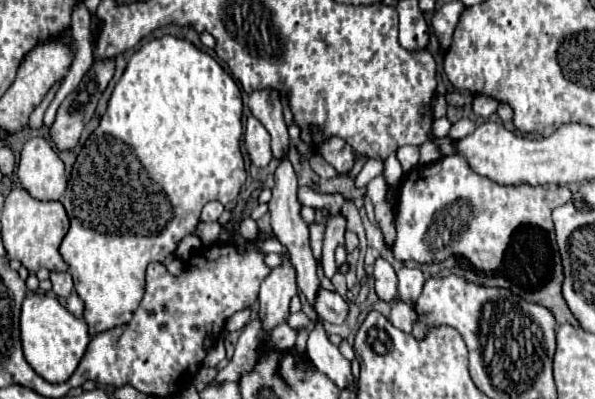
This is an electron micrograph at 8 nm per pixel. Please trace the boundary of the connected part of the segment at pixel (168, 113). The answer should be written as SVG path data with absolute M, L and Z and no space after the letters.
M165 35L161 39L153 39L149 43L145 43L139 51L135 51L135 55L129 59L127 69L123 73L123 77L119 79L119 83L115 85L111 99L109 99L109 107L105 111L105 115L101 117L99 127L91 133L89 141L85 143L85 147L81 149L81 153L77 155L77 161L73 165L65 195L61 199L61 203L65 205L65 211L71 219L71 229L67 231L65 239L61 241L61 257L63 261L69 265L69 273L73 275L73 283L75 283L75 291L79 293L79 297L85 301L85 321L89 325L89 333L97 335L101 331L113 329L113 327L121 327L125 323L131 321L135 309L141 303L143 297L143 289L145 289L145 267L151 261L165 261L165 257L173 255L173 251L177 249L179 241L185 235L195 233L197 223L199 223L199 215L201 209L209 203L209 201L221 201L223 205L231 203L237 199L241 185L247 179L245 173L245 163L243 163L243 155L241 155L241 135L243 135L243 127L241 127L241 111L243 111L243 103L241 103L241 91L235 85L235 81L221 69L221 65L207 53L199 51L193 43L189 41L181 41L175 39L171 35Z

